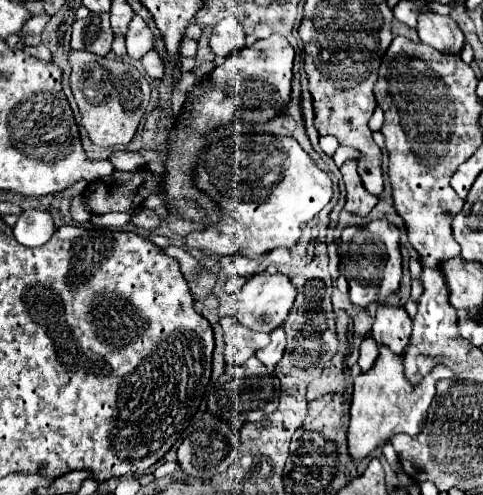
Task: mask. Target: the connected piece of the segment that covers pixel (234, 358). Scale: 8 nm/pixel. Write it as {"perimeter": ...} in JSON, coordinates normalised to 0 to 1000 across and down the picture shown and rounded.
{"perimeter":[[[484,636],[460,640],[455,657],[464,665],[464,717],[472,737],[505,737],[538,701],[538,673],[505,661]]]}

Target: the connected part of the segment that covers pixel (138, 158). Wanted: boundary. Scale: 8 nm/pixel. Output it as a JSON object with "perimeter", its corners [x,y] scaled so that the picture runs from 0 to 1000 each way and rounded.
{"perimeter":[[[232,305],[228,329],[244,345],[286,345],[302,333],[298,317],[290,309],[277,309],[277,305]]]}

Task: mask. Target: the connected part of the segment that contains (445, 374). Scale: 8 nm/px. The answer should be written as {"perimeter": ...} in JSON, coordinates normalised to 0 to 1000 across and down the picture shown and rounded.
{"perimeter":[[[787,701],[787,717],[774,741],[762,754],[749,754],[733,770],[733,798],[725,818],[725,859],[720,859],[720,915],[733,935],[758,927],[774,907],[803,895],[816,879],[865,879],[878,863],[886,822],[903,798],[903,774],[932,766],[936,749],[919,737],[907,737],[886,754],[861,782],[836,758],[832,717],[816,717],[803,701]]]}

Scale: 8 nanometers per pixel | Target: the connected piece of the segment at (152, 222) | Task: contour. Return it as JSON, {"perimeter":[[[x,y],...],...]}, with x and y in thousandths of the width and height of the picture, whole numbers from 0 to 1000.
{"perimeter":[[[294,422],[294,430],[290,430],[290,434],[277,434],[273,451],[277,451],[282,459],[294,459],[294,463],[306,463],[306,467],[311,467],[311,463],[327,459],[335,446],[331,446],[331,434],[327,434],[323,426]]]}

